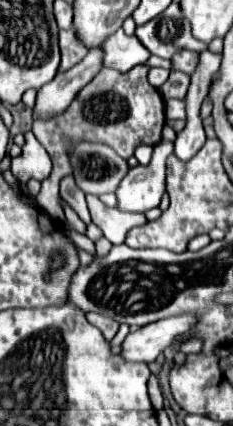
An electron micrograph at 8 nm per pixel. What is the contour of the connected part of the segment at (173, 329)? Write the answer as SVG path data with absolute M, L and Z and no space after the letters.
M185 314L137 328L135 332L129 332L127 338L123 340L119 356L125 358L127 362L149 364L175 340L175 336L187 332L195 322L197 322L195 316Z

